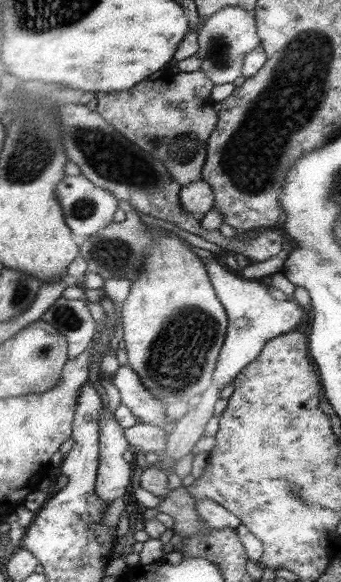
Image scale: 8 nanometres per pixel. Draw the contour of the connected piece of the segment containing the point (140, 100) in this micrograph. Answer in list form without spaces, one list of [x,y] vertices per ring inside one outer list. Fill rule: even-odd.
[[[200,69],[192,73],[168,70],[164,71],[164,75],[160,78],[153,80],[144,78],[127,91],[116,94],[96,93],[95,111],[122,137],[161,161],[171,178],[183,186],[201,180],[201,169],[206,159],[206,144],[212,130],[215,129],[218,117],[217,105],[211,99],[213,89],[215,89],[213,84]]]

